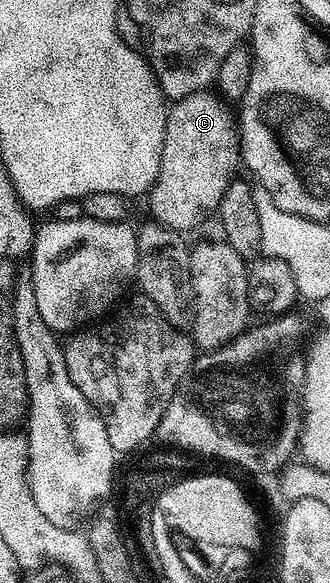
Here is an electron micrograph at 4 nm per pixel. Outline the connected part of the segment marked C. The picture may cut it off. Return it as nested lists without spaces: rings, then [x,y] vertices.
[[[211,89],[197,91],[170,104],[161,165],[149,192],[150,218],[154,222],[187,233],[190,227],[218,212],[225,189],[236,178],[235,170],[241,167],[237,115],[231,107],[223,95]]]

